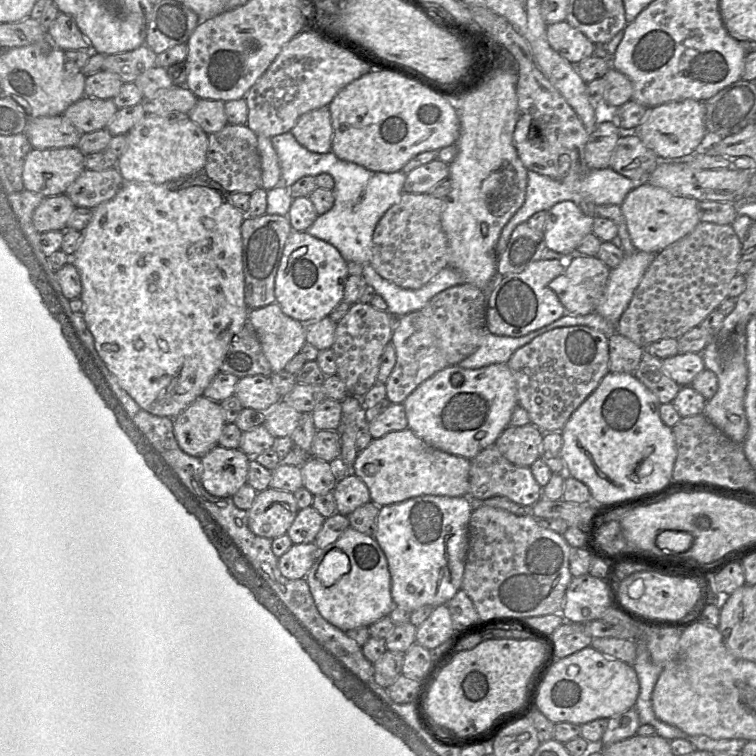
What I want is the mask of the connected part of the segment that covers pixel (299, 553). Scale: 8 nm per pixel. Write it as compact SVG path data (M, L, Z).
M315 542L292 544L281 557L278 567L283 576L289 579L306 578L321 549Z

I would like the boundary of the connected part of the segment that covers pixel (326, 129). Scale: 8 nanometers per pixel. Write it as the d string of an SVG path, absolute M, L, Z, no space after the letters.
M327 107L302 115L290 132L308 151L326 153L332 149L333 128Z

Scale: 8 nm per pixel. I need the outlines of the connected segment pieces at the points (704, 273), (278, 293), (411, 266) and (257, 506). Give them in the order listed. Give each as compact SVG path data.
M700 222L694 230L658 252L643 275L633 297L616 324L617 333L628 338L644 349L662 339L678 339L702 321L721 302L729 297L729 284L737 274L737 266L742 257L742 242L732 225Z
M292 231L289 235L275 279L275 302L287 316L303 324L319 321L343 301L349 276L347 263L330 243L306 231Z
M403 192L400 200L380 218L372 236L371 266L382 278L405 289L419 289L449 265L449 244L441 225L443 200L429 193Z
M269 487L258 492L247 511L250 529L258 536L275 539L288 533L299 507L292 492Z

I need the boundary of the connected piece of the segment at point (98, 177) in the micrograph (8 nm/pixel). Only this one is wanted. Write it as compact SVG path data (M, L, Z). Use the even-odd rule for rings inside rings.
M115 167L96 171L85 170L70 184L65 194L75 207L94 209L112 199L125 183Z

